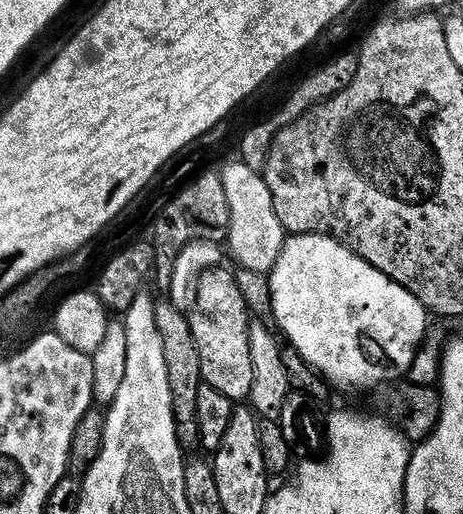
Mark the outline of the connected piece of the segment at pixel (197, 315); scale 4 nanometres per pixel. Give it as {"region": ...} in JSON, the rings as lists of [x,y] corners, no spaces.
{"region":[[[218,266],[198,275],[195,309],[190,313],[189,319],[201,354],[202,381],[215,388],[217,392],[221,392],[227,399],[243,402],[251,395],[254,378],[250,346],[251,309],[243,298],[242,291],[239,290],[236,275],[224,268]]]}

